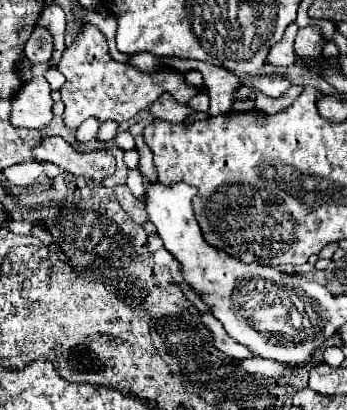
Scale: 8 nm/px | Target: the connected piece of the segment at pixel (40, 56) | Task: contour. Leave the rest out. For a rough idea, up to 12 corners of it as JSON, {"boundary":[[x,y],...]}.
{"boundary":[[36,27],[26,41],[24,55],[32,63],[52,57],[52,35]]}

